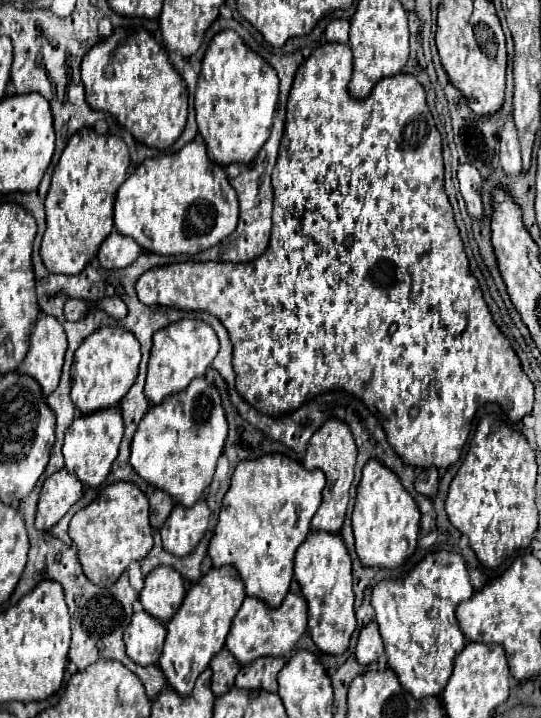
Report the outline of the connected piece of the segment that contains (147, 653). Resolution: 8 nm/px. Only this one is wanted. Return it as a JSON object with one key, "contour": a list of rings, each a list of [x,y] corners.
{"contour":[[[138,611],[132,615],[132,621],[124,631],[126,653],[138,665],[158,663],[164,637],[166,627],[146,611]]]}

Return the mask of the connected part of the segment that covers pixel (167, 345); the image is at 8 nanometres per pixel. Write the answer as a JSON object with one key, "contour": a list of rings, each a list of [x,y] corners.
{"contour":[[[182,319],[154,335],[154,345],[150,351],[150,361],[148,361],[148,375],[146,375],[146,385],[144,385],[144,395],[154,403],[162,403],[168,395],[178,393],[190,385],[192,379],[202,377],[210,363],[214,361],[218,353],[218,337],[212,331],[208,323],[198,325],[196,321]]]}

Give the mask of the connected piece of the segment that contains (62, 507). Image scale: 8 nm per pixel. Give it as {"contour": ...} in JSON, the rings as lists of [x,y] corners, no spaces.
{"contour":[[[66,469],[52,473],[40,491],[38,513],[36,513],[36,527],[40,531],[48,531],[56,525],[68,509],[82,497],[82,483],[72,477]]]}

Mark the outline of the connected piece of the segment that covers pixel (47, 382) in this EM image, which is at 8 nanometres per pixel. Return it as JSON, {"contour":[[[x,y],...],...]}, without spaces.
{"contour":[[[40,315],[30,337],[30,349],[18,371],[34,377],[44,395],[50,395],[60,381],[66,353],[66,333],[56,317]]]}

